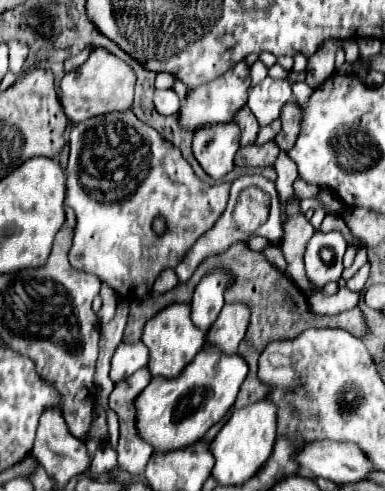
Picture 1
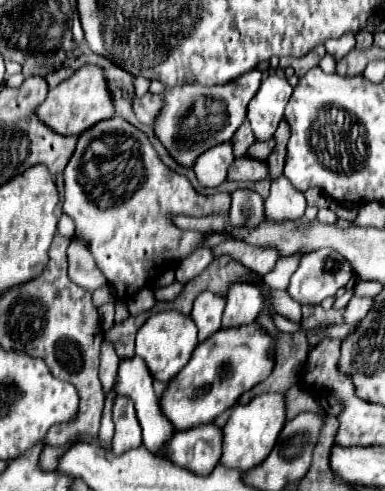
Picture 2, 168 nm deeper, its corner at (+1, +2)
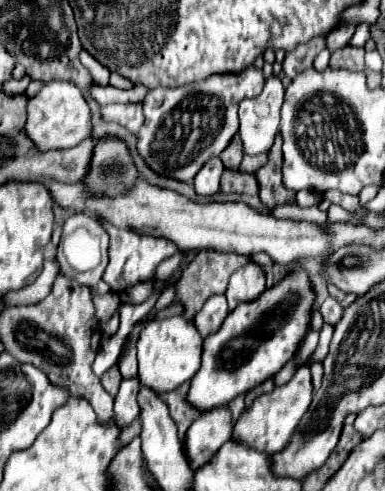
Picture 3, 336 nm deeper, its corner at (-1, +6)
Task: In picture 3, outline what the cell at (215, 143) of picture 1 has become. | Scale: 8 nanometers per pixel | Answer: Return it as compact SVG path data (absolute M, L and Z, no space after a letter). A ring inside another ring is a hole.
M215 156L211 158L195 176L195 192L199 196L213 196L219 192L219 178L223 174L223 162Z

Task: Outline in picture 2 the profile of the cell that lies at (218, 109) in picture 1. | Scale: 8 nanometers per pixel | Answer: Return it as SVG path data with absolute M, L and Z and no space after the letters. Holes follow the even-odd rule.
M251 70L249 74L225 84L225 86L197 86L197 84L185 84L185 86L175 86L167 88L163 94L163 110L155 122L155 134L157 138L165 144L165 148L171 152L171 156L183 164L183 166L193 166L197 156L201 156L205 150L209 150L215 144L231 140L235 130L243 124L247 116L247 104L249 100L257 94L261 84L261 72ZM199 98L205 98L207 102L223 102L225 110L193 110L195 102Z

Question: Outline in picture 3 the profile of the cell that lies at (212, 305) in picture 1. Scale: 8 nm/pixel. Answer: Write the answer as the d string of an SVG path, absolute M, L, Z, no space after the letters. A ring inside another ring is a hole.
M211 296L203 310L195 316L195 326L199 330L201 336L209 336L213 332L217 332L223 324L223 320L227 318L229 310L227 310L227 300L225 296Z

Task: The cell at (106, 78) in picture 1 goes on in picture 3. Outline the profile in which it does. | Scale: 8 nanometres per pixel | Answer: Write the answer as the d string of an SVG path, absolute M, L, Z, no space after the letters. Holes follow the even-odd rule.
M55 80L45 84L27 102L27 122L23 130L27 138L39 148L39 152L77 146L81 140L91 136L91 112L83 90L69 80Z

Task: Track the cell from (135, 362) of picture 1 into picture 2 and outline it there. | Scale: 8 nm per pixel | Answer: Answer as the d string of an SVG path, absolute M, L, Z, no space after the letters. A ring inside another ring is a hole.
M133 356L127 360L119 362L119 372L117 372L117 382L115 382L115 394L125 394L135 402L135 410L137 410L137 418L139 424L143 428L143 446L149 452L157 452L171 436L173 436L173 424L163 416L161 408L159 408L159 400L153 392L153 376L149 374L149 368L145 366L145 362L141 362L141 358Z

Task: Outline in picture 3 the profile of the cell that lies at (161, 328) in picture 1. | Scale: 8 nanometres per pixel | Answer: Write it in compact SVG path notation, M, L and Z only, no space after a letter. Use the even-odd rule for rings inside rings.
M173 316L167 320L153 320L145 326L137 342L137 360L139 360L139 380L155 394L171 392L181 384L189 382L201 366L201 334L195 324Z

